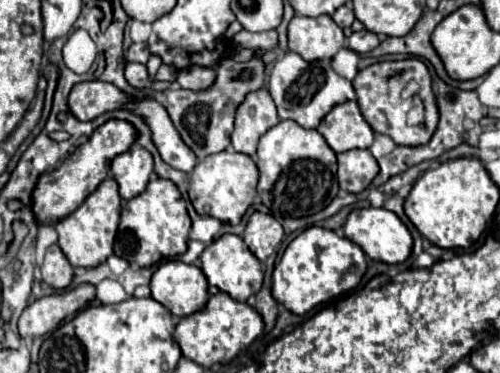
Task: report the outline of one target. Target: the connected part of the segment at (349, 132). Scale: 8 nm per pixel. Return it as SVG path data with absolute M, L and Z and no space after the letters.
M357 101L335 105L319 123L317 131L335 153L349 149L367 149L373 143L373 131L363 119Z

